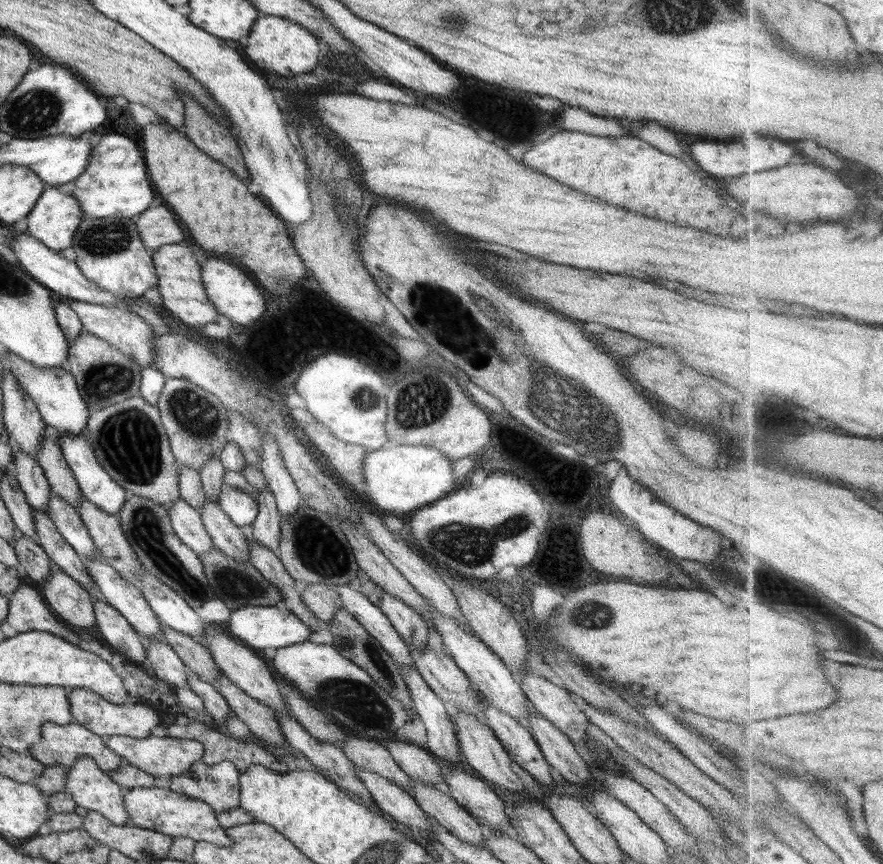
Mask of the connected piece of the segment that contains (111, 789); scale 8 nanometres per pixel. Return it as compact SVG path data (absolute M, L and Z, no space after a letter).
M88 756L76 760L68 769L64 791L74 797L76 806L102 813L111 824L125 826L130 822L130 815L124 807L124 794L128 789L118 786Z

